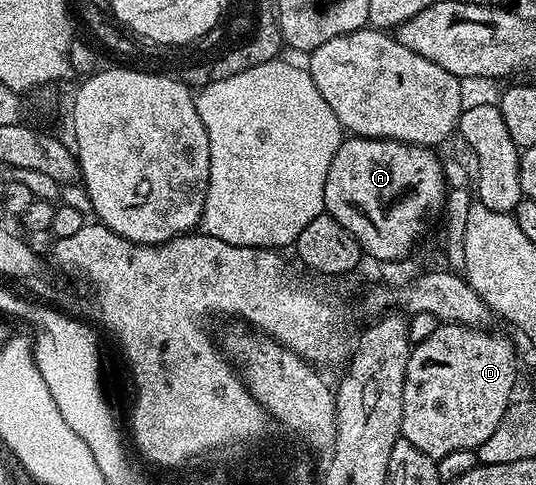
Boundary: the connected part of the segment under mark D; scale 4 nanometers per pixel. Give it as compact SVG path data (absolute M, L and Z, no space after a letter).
M440 323L439 328L435 329L429 338L425 338L424 341L416 343L412 347L411 357L405 370L405 390L403 391L403 409L401 410L401 436L402 439L413 442L413 446L417 446L417 450L421 450L421 454L433 458L436 462L454 451L478 450L485 442L485 438L489 438L489 434L493 434L493 430L497 430L501 418L507 413L507 408L513 403L511 391L515 388L515 348L505 337L498 336L495 332L487 331L491 330L470 328L464 324Z

